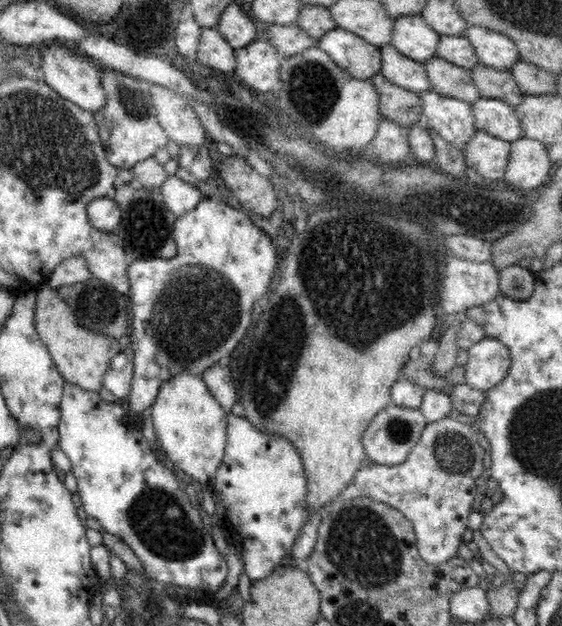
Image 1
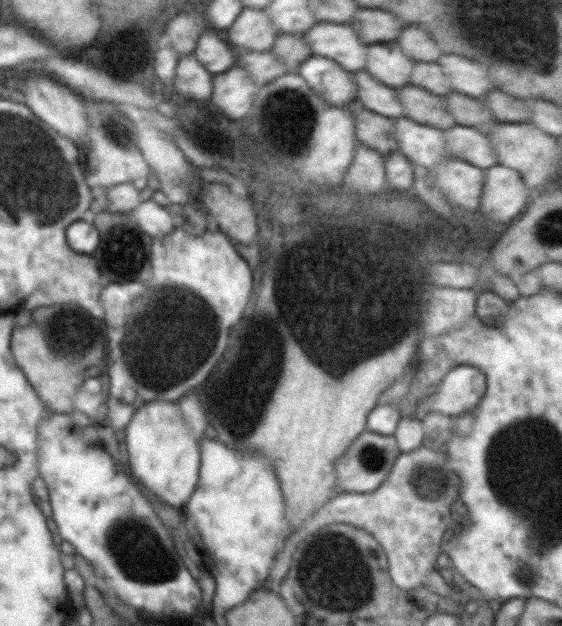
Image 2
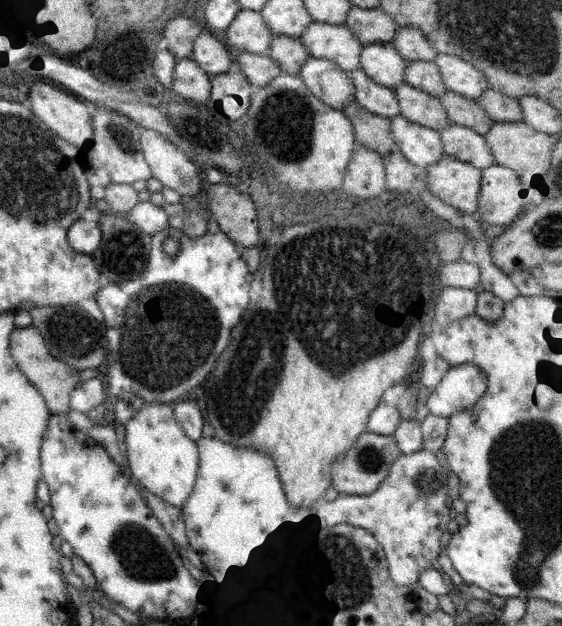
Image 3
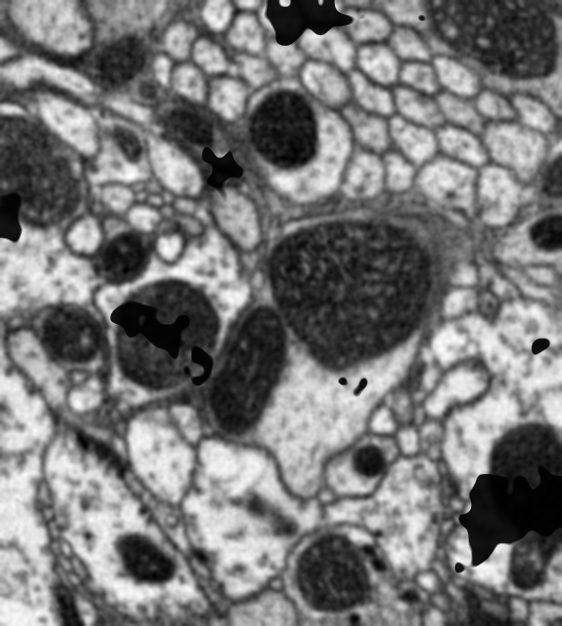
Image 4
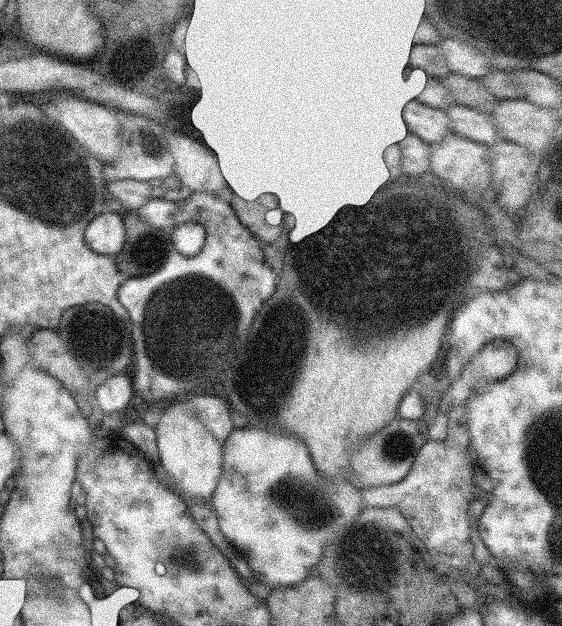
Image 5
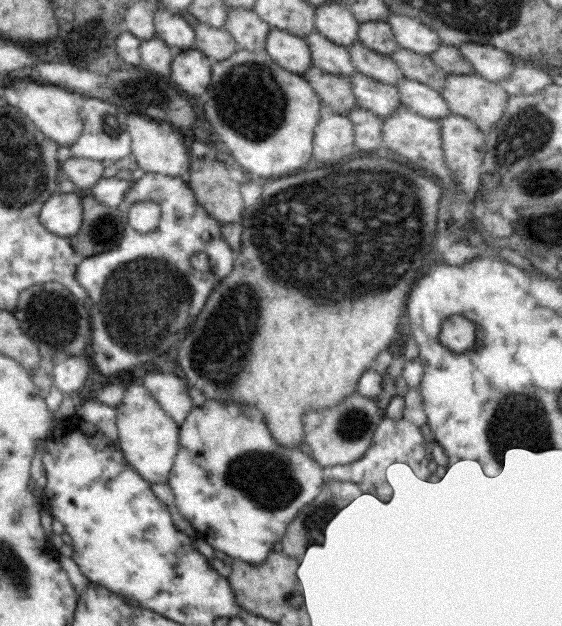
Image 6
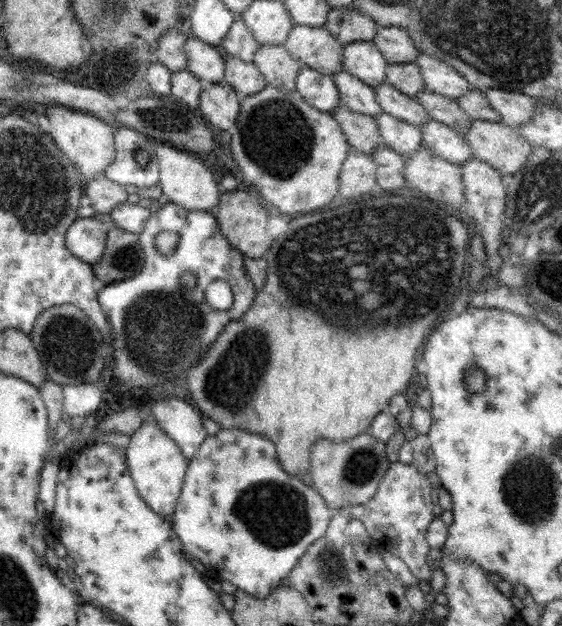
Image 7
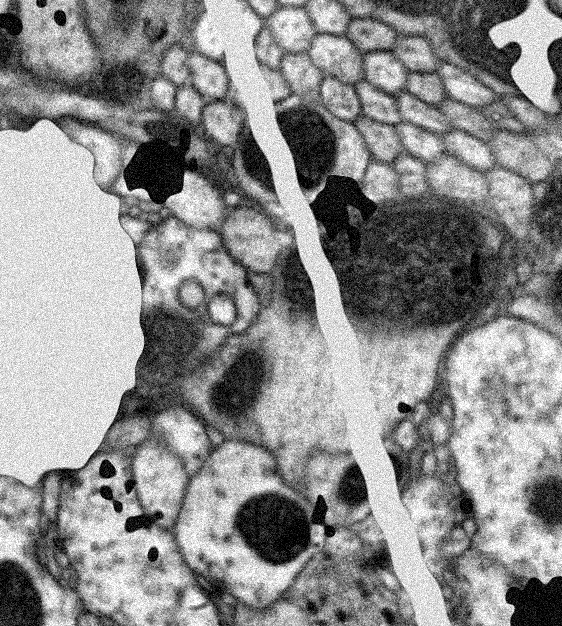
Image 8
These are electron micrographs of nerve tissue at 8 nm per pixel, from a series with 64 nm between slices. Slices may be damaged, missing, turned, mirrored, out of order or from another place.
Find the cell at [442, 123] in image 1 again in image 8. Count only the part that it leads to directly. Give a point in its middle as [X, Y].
[425, 147]

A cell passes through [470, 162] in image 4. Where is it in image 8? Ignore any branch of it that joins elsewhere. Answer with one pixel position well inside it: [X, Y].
[470, 150]

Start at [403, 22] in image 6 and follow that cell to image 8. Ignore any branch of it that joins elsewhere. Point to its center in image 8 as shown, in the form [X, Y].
[459, 88]

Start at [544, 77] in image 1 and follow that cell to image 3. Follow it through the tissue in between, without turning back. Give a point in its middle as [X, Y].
[500, 109]

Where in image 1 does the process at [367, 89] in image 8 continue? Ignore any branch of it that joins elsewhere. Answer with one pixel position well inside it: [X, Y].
[396, 69]

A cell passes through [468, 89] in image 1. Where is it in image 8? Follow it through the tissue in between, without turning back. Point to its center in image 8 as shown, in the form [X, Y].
[412, 112]

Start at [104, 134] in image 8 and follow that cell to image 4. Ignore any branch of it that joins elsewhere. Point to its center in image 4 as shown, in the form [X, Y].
[70, 122]

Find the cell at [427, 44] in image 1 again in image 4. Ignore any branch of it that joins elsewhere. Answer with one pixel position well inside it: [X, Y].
[377, 62]

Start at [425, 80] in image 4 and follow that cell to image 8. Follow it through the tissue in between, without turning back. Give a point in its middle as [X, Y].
[426, 87]

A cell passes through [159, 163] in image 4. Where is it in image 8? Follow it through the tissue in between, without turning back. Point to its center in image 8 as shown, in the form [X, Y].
[192, 200]

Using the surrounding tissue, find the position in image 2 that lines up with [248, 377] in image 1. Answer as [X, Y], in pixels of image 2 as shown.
[224, 402]

